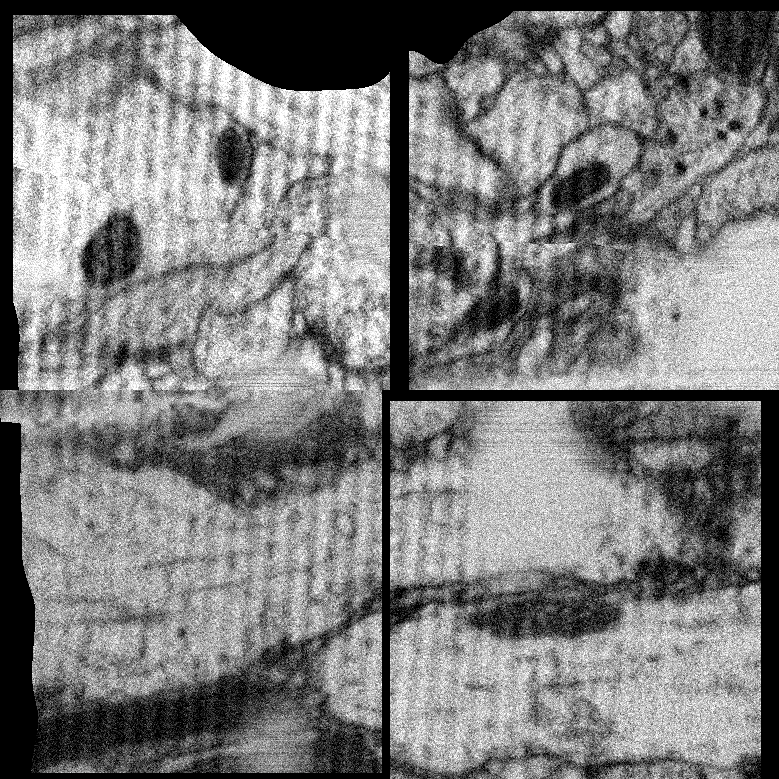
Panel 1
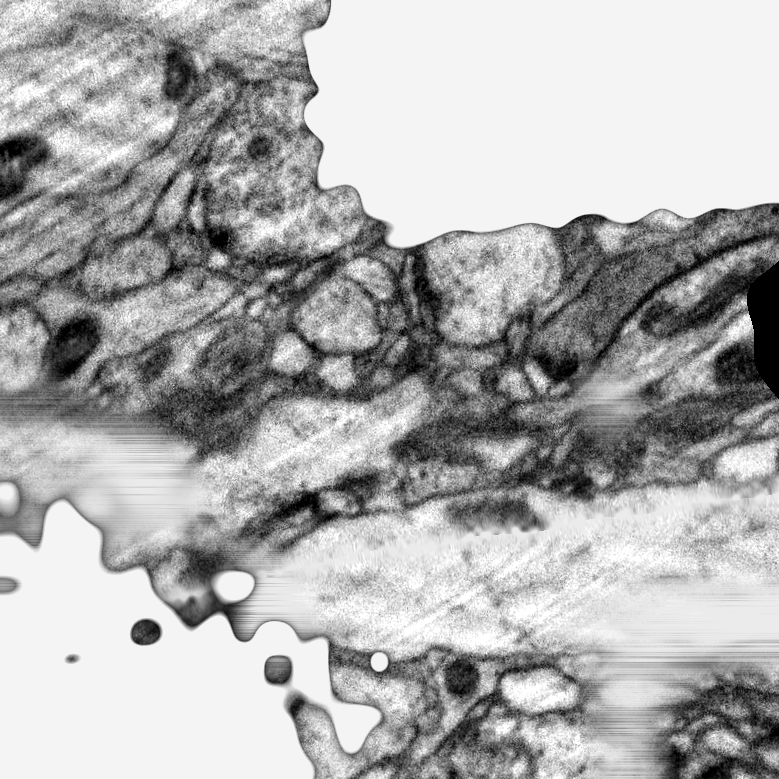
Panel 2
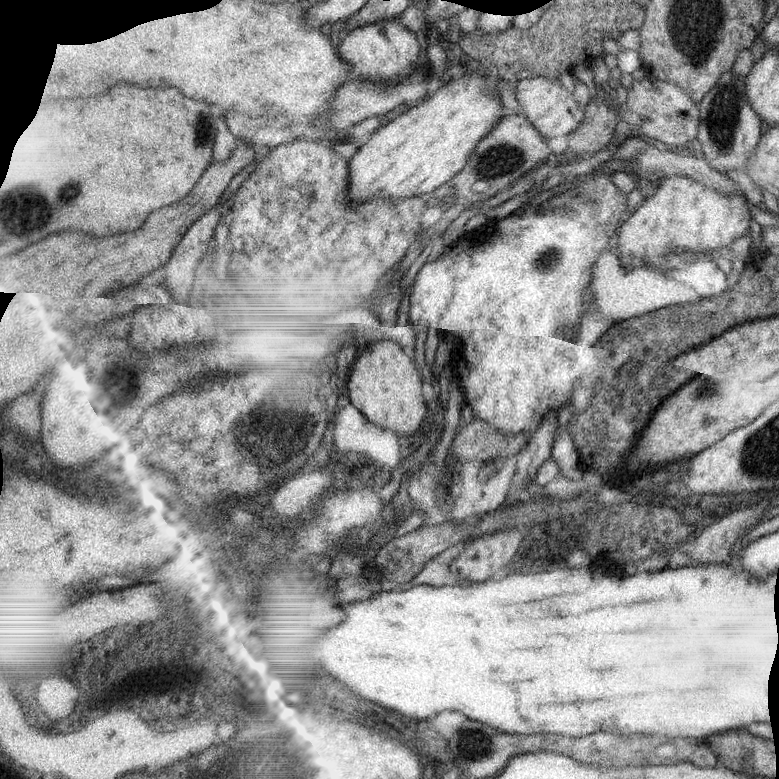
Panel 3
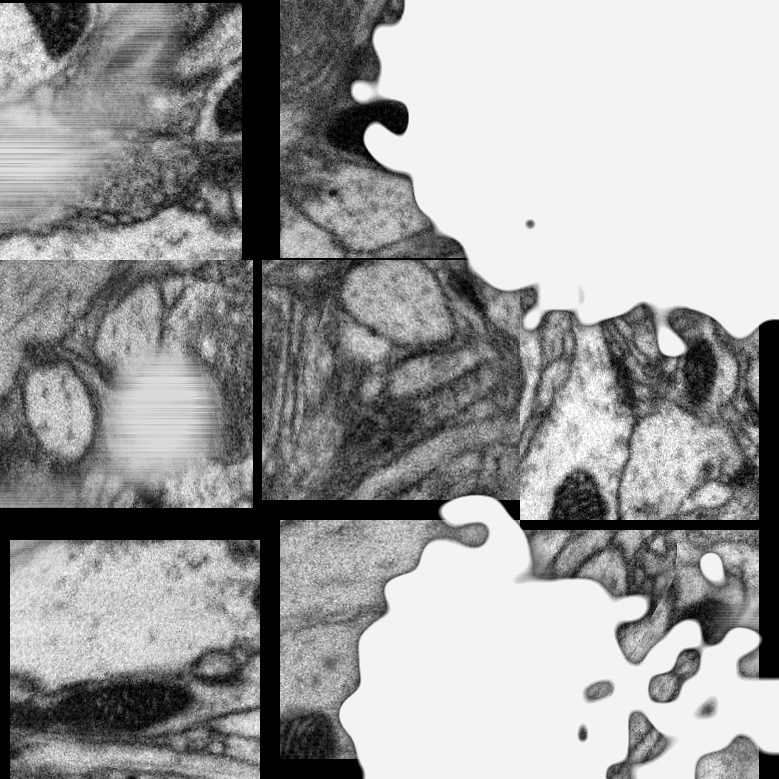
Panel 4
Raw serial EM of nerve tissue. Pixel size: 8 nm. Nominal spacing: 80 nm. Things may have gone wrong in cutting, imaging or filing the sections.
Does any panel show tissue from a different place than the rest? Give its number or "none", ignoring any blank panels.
none

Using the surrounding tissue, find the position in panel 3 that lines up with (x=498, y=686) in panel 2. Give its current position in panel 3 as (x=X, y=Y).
(x=501, y=761)

